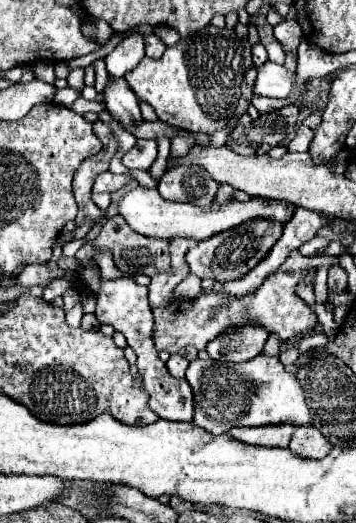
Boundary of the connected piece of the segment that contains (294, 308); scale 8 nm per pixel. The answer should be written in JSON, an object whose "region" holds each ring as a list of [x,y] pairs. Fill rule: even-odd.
{"region":[[[278,269],[274,271],[274,275],[268,275],[254,293],[248,293],[244,297],[232,297],[226,295],[224,291],[202,291],[196,299],[188,303],[188,307],[180,307],[178,301],[172,301],[166,307],[156,307],[152,309],[156,349],[178,353],[178,349],[192,345],[198,351],[202,351],[212,339],[216,339],[224,331],[246,325],[260,325],[268,333],[276,333],[282,343],[296,335],[302,335],[308,329],[316,327],[318,323],[312,309],[296,295],[296,285],[306,277],[314,279],[316,277],[314,269],[300,269],[292,273]]]}

